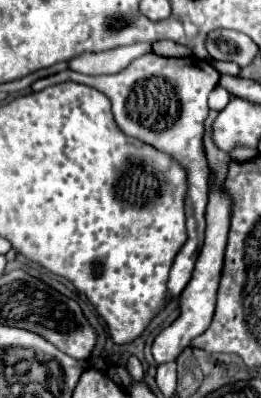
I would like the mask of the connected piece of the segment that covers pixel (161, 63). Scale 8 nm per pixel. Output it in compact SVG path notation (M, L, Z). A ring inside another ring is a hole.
M155 53L141 55L133 59L123 71L113 75L81 75L71 69L65 69L61 73L49 75L45 79L39 79L31 85L33 91L41 91L49 85L57 85L63 81L77 81L83 85L91 85L99 91L103 91L113 105L113 115L119 125L119 129L133 139L139 139L157 151L163 151L171 155L185 171L187 171L187 195L185 195L185 215L187 215L187 243L177 253L173 267L169 271L167 281L167 301L173 301L181 295L185 285L191 279L195 259L199 255L199 249L203 245L205 235L205 205L207 205L207 193L209 193L209 165L207 155L203 147L203 135L205 135L205 119L209 113L207 97L219 83L219 73L207 63L197 57L185 57L185 59L165 59Z

